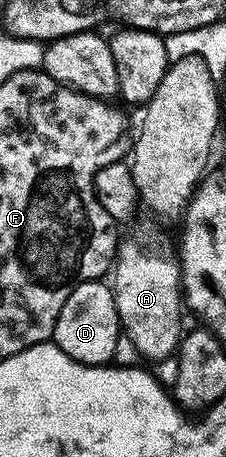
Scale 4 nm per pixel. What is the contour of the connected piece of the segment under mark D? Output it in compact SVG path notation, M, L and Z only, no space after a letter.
M106 281L86 282L65 300L65 308L57 316L53 341L73 360L86 366L105 366L115 357L117 340L121 337L119 313L115 303L115 291Z

